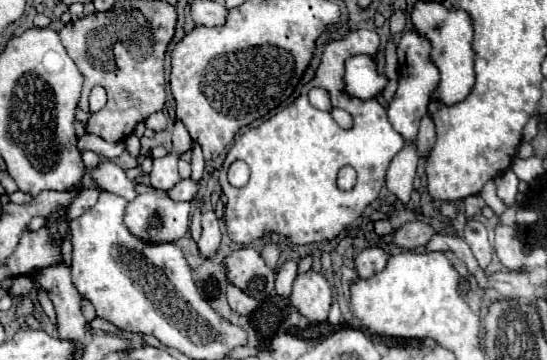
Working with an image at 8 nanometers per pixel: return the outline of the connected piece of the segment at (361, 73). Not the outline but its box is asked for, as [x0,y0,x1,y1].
[345,55,387,99]

